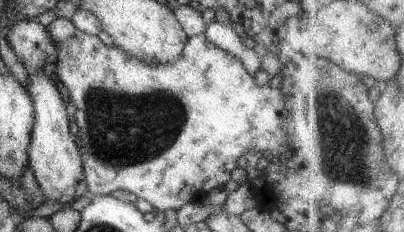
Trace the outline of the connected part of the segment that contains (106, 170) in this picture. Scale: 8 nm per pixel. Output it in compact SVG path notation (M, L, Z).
M56 18L46 28L57 49L56 75L62 81L62 85L66 87L66 91L70 95L69 101L76 105L76 112L73 115L79 129L76 140L83 163L85 182L89 189L89 198L105 196L114 193L117 189L124 189L124 191L134 193L136 197L148 201L154 211L163 213L170 210L178 211L184 207L184 204L196 202L199 195L208 194L214 188L223 188L231 179L232 169L237 167L236 160L246 152L256 150L272 160L286 159L286 155L291 152L291 137L285 128L285 99L282 91L267 85L256 85L254 76L246 71L244 64L231 53L212 45L204 33L190 36L184 45L182 55L176 61L165 64L149 64L132 57L118 46L104 44L98 36L81 32L69 19Z

